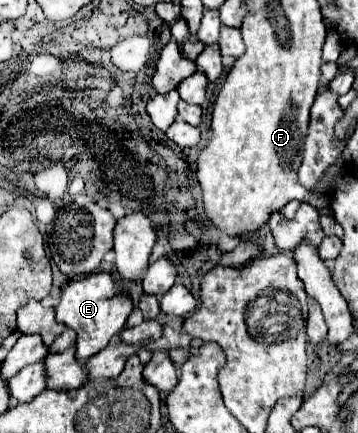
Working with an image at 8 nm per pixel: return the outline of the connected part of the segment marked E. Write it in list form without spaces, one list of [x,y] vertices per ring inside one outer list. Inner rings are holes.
[[[92,273],[80,281],[66,285],[62,299],[56,307],[56,321],[76,331],[76,357],[86,361],[102,351],[114,335],[118,335],[132,313],[132,301],[128,295],[116,293],[116,281],[110,273]]]

